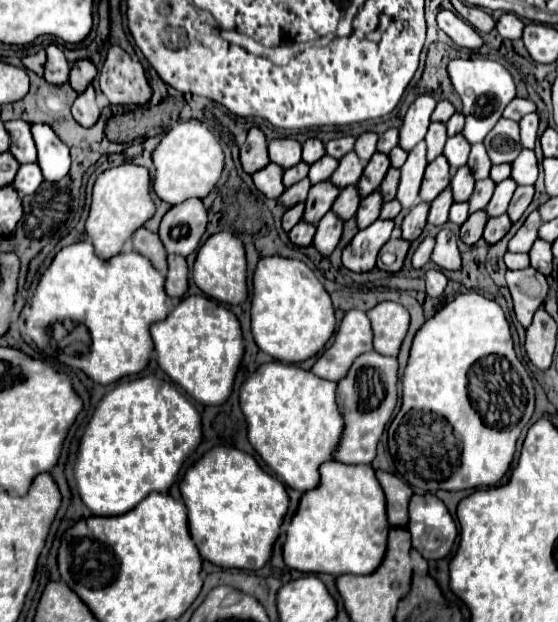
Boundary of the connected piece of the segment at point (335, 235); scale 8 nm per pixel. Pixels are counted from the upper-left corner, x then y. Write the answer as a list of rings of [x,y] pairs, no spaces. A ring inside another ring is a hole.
[[[333,211],[325,213],[321,217],[321,221],[317,223],[317,233],[313,237],[313,247],[323,255],[329,257],[331,251],[337,247],[339,237],[341,237],[341,229],[343,229],[343,221],[339,217],[335,217]]]

